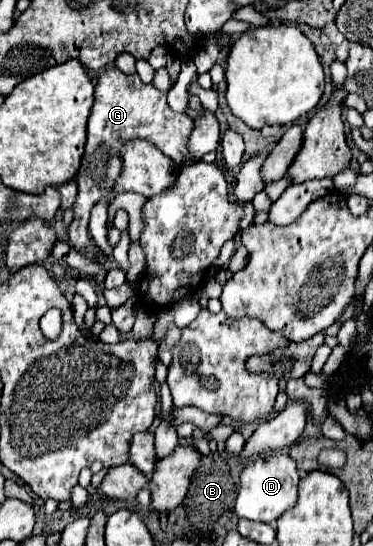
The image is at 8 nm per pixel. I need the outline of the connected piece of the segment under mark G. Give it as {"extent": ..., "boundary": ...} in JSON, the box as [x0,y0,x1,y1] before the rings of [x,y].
{"extent":[67,67,193,251],"boundary":[[[109,67],[101,73],[99,83],[95,87],[95,103],[89,115],[89,129],[87,129],[87,145],[85,145],[85,155],[81,161],[81,169],[75,177],[77,181],[77,201],[73,205],[73,221],[67,227],[67,237],[69,237],[69,245],[75,247],[77,251],[85,251],[89,247],[91,241],[91,231],[89,231],[89,215],[91,209],[95,207],[95,203],[99,199],[113,199],[113,187],[121,175],[121,153],[119,149],[123,147],[125,141],[133,141],[133,139],[141,139],[141,141],[149,141],[153,143],[163,155],[167,155],[169,159],[173,159],[177,165],[189,165],[193,163],[193,155],[189,155],[187,143],[189,143],[189,131],[193,131],[193,119],[185,113],[175,113],[169,105],[167,105],[167,91],[159,91],[155,89],[153,83],[141,83],[139,75],[127,75],[123,71],[119,71],[117,67]]]}

